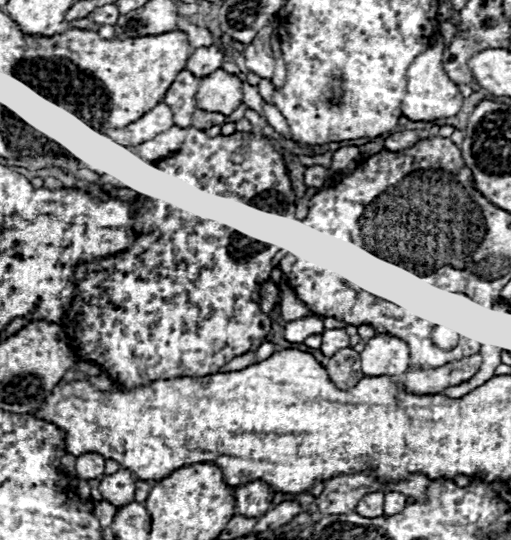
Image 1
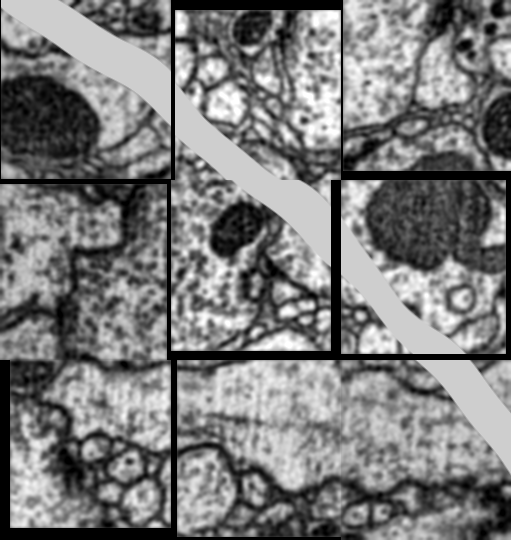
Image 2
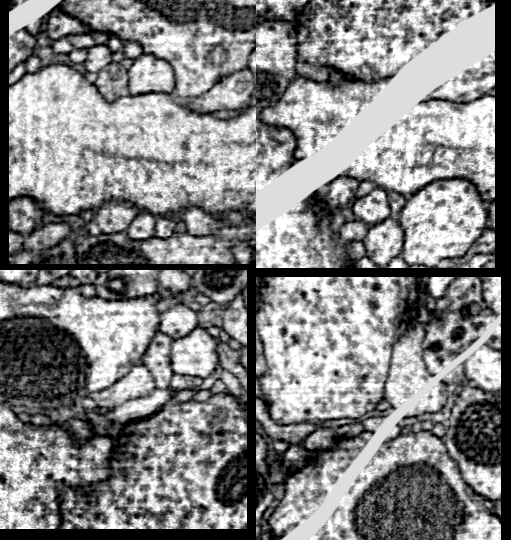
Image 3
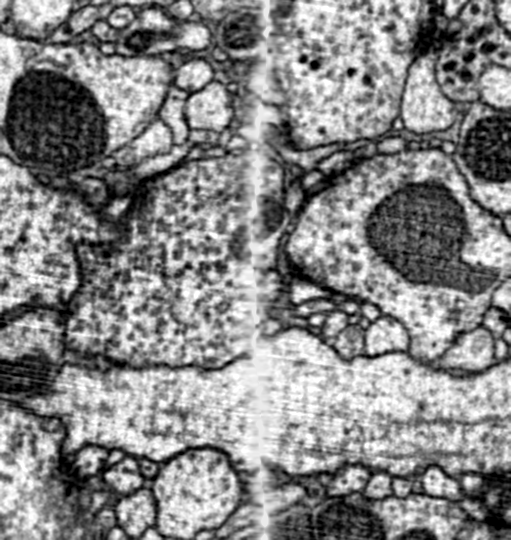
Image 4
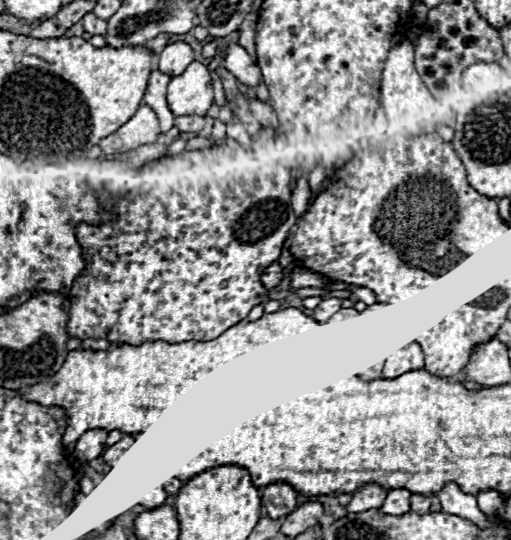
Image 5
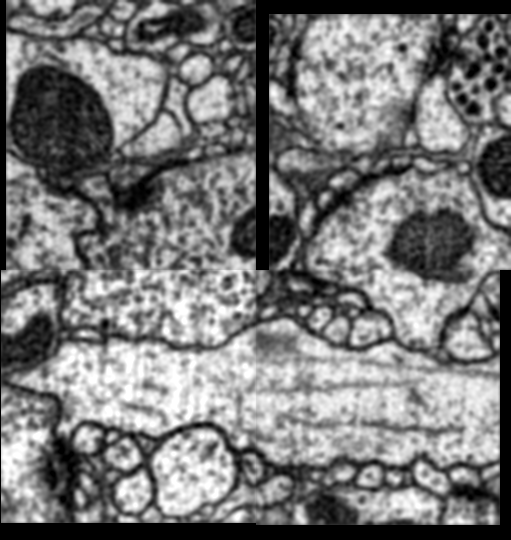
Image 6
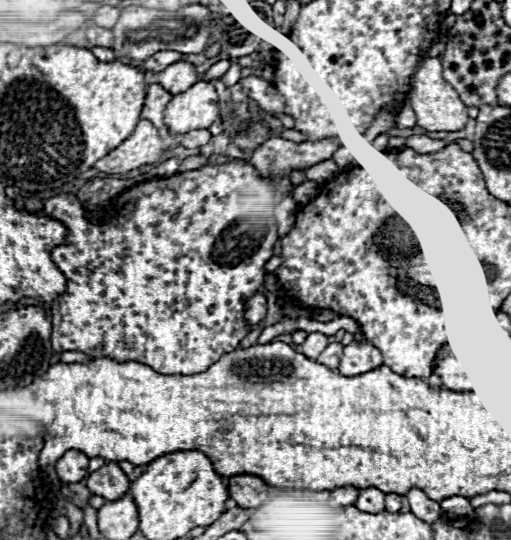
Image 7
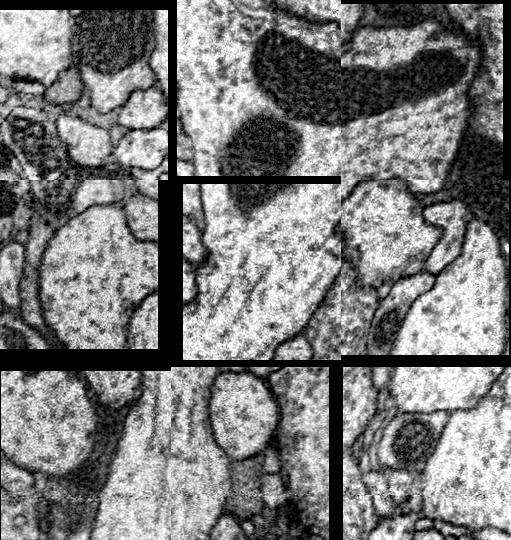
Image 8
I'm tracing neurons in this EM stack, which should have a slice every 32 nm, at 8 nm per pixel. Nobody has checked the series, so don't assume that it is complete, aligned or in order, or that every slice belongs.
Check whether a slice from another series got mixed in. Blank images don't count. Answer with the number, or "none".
8

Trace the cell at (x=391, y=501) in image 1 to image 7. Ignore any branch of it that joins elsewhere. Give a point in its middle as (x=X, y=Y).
(x=392, y=502)

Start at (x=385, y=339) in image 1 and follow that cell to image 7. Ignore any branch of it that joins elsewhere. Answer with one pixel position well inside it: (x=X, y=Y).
(x=360, y=358)

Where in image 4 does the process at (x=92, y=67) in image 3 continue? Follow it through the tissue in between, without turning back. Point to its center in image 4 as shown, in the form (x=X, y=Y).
(x=337, y=320)

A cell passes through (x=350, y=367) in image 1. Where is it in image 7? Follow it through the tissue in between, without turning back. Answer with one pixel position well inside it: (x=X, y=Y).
(x=332, y=354)

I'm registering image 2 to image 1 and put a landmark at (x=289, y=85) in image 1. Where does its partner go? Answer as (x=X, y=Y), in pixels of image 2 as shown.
(x=295, y=100)

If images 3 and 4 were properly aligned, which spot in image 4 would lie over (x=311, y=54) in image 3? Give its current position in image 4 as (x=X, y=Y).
(x=81, y=342)

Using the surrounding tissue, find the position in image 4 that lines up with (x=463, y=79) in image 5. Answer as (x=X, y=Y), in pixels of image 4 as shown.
(x=481, y=85)

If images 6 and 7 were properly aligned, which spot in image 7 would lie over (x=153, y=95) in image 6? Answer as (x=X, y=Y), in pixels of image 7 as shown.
(x=134, y=105)

